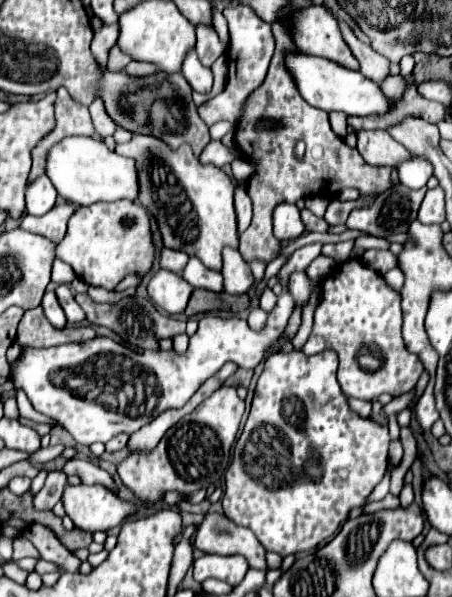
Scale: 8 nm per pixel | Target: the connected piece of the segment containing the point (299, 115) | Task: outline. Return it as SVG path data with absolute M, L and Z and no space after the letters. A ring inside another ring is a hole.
M280 23L272 25L272 33L276 39L276 53L270 61L268 75L264 83L248 97L246 115L240 119L236 129L236 145L240 151L256 165L256 173L248 179L248 195L252 199L252 223L240 235L240 253L246 261L262 259L270 263L276 259L280 251L280 241L272 233L272 211L278 203L296 203L298 199L306 199L312 195L332 195L344 187L354 187L362 197L370 199L386 189L394 187L392 167L372 167L368 165L358 149L348 147L342 137L338 137L328 123L328 113L306 105L306 101L298 95L294 79L284 67L284 53L294 51L288 29ZM260 121L274 123L276 127L258 127ZM298 141L306 143L304 159L296 159L294 147Z

